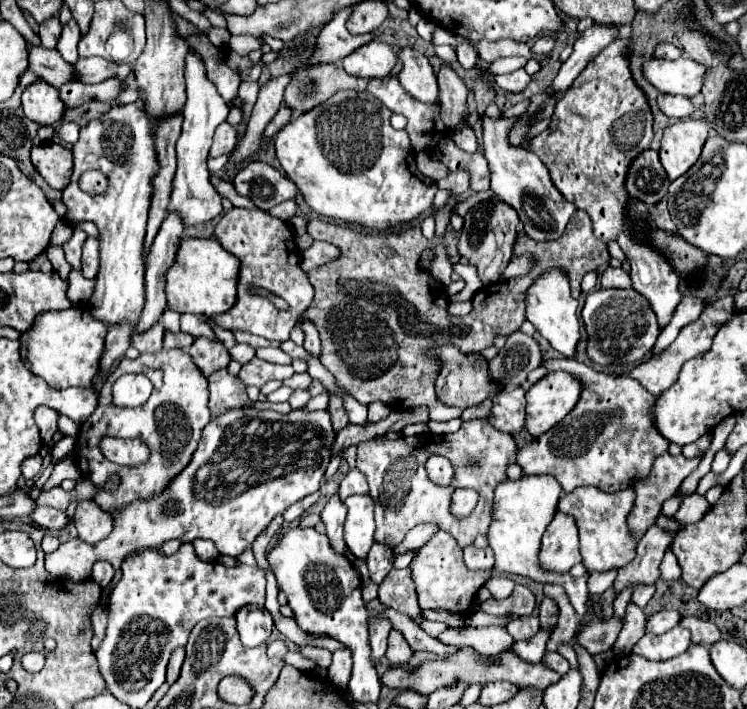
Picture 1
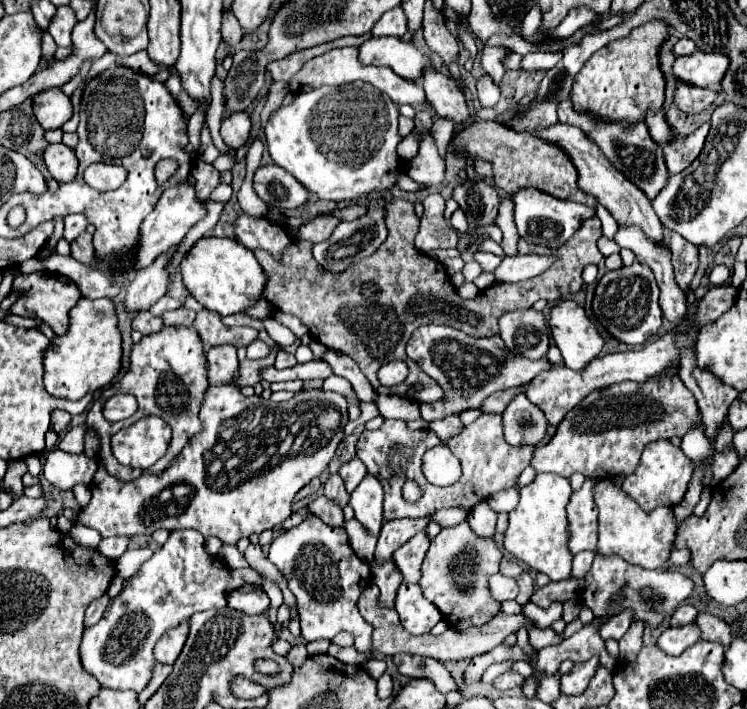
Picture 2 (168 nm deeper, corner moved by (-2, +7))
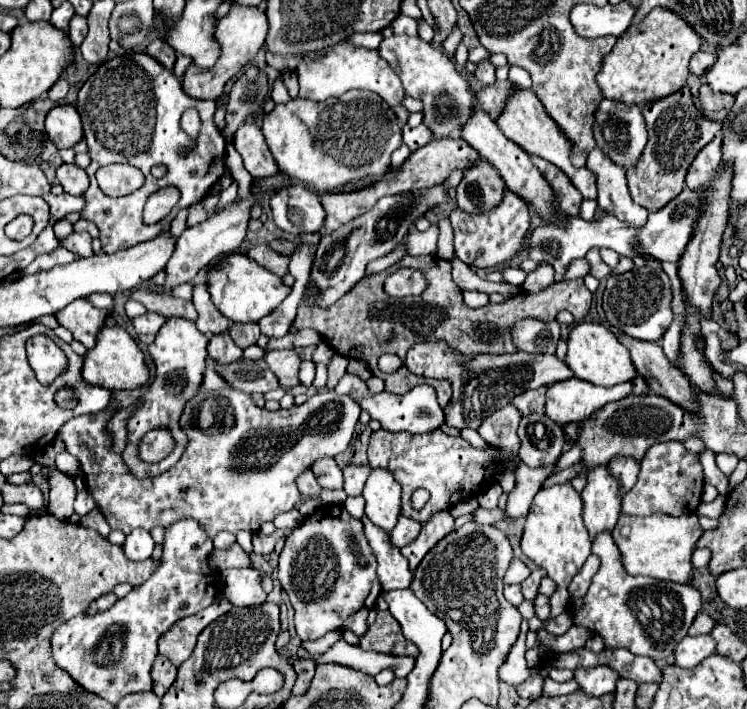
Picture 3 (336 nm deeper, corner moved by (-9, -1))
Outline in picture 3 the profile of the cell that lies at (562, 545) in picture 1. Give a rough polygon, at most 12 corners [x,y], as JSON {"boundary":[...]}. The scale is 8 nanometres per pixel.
{"boundary":[[593,468],[581,492],[585,526],[595,538],[621,514],[619,480]]}

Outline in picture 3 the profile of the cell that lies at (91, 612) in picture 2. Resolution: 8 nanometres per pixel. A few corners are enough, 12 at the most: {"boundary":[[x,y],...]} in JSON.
{"boundary":[[113,592],[99,596],[87,614],[97,614],[111,608],[117,602]]}

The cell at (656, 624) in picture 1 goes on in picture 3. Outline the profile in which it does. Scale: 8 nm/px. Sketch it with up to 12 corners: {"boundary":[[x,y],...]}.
{"boundary":[[699,614],[689,628],[689,636],[709,634],[715,620],[707,614]]}

